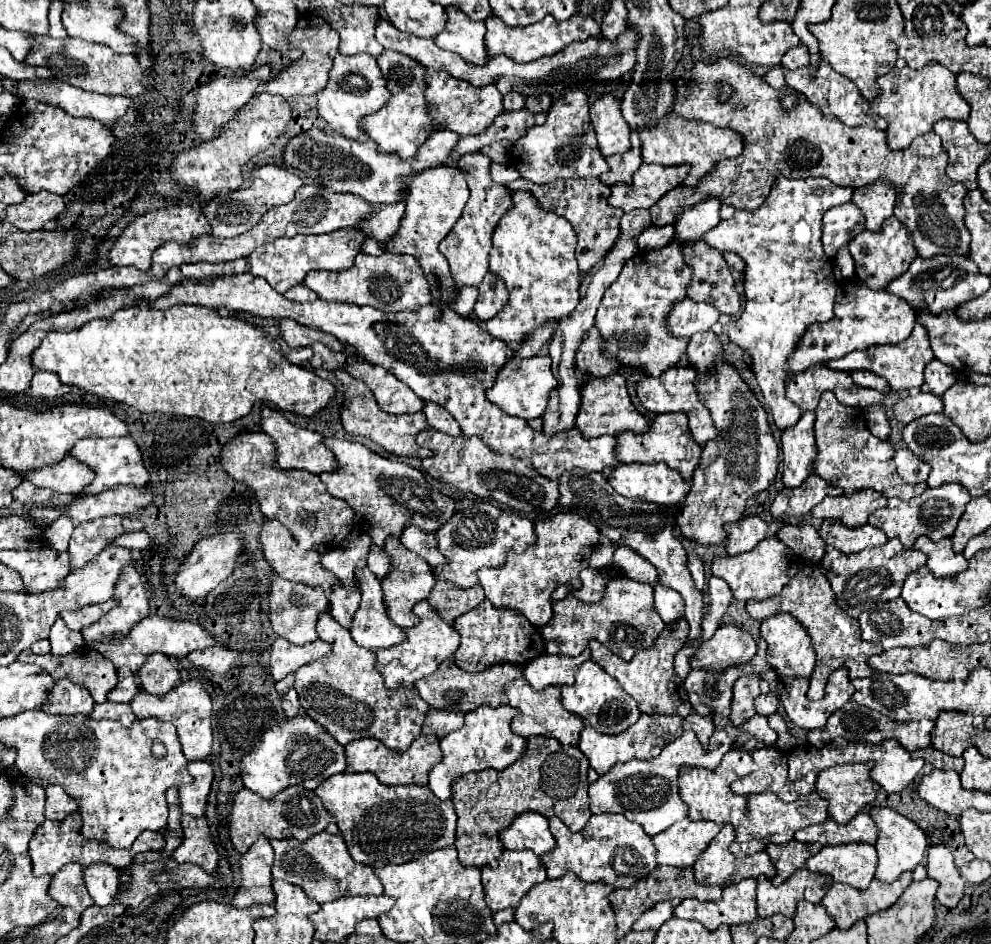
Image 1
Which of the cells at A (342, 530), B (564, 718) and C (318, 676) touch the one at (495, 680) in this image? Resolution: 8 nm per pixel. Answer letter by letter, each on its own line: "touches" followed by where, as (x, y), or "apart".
A: apart
B: touches (506, 684)
C: touches (421, 696)

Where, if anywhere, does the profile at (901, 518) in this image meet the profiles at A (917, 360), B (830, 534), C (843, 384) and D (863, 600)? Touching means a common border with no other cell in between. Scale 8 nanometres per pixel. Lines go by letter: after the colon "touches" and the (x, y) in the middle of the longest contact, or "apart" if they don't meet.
A: apart
B: touches (880, 529)
C: apart
D: touches (901, 542)

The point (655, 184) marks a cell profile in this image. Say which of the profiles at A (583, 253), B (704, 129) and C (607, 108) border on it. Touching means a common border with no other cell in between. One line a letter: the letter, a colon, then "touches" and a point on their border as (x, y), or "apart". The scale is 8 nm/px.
A: touches (610, 204)
B: touches (671, 165)
C: apart

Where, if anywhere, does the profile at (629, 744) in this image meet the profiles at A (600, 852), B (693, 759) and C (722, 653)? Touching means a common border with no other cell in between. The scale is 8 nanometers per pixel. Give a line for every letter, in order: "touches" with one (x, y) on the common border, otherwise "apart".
A: apart
B: touches (643, 759)
C: apart

